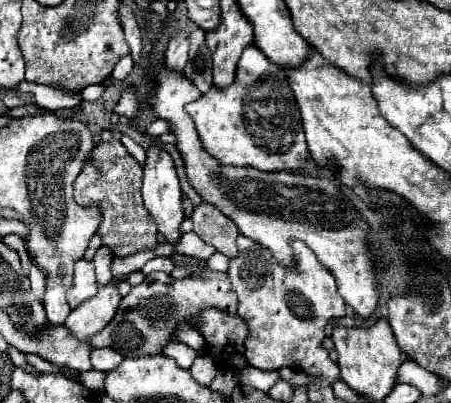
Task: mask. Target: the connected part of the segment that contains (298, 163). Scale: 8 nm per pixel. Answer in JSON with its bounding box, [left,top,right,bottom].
[186,44,308,172]

